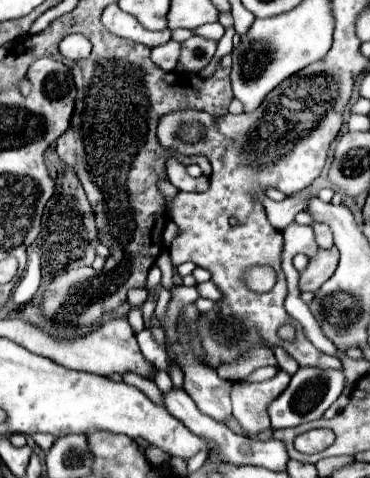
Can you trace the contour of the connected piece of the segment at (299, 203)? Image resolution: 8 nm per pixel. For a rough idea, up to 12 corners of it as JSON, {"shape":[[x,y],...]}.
{"shape":[[266,195],[268,220],[284,230],[294,216],[308,206],[308,196],[288,196],[274,202]]}

